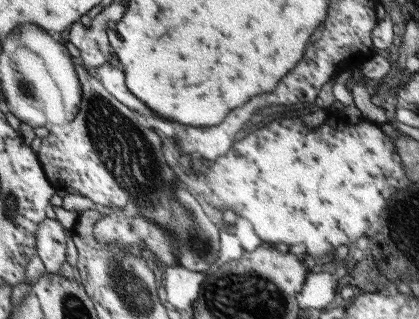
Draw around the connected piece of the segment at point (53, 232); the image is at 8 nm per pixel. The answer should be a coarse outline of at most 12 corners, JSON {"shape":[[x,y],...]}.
{"shape":[[57,219],[38,226],[36,252],[46,272],[67,260],[66,229]]}

